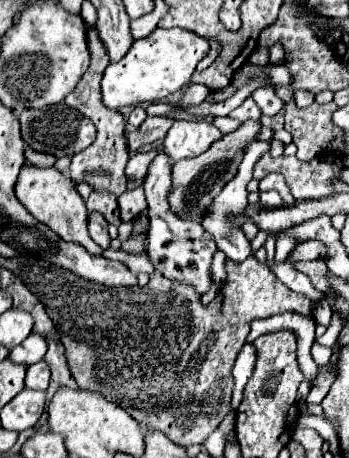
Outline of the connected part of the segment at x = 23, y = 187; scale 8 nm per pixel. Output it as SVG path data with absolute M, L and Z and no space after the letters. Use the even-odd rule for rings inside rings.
M24 164L16 182L16 196L20 204L42 224L46 224L52 232L56 232L62 240L68 242L78 242L82 244L88 252L102 256L102 248L88 236L86 220L88 220L88 210L84 206L82 196L76 190L76 184L66 178L62 172L56 168L38 168L38 166L28 166Z

